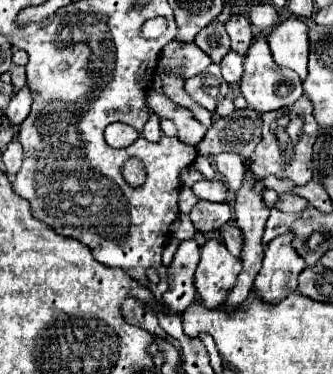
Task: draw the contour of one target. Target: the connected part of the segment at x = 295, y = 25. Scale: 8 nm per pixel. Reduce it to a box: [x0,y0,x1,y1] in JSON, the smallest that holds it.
[268,17,308,79]

